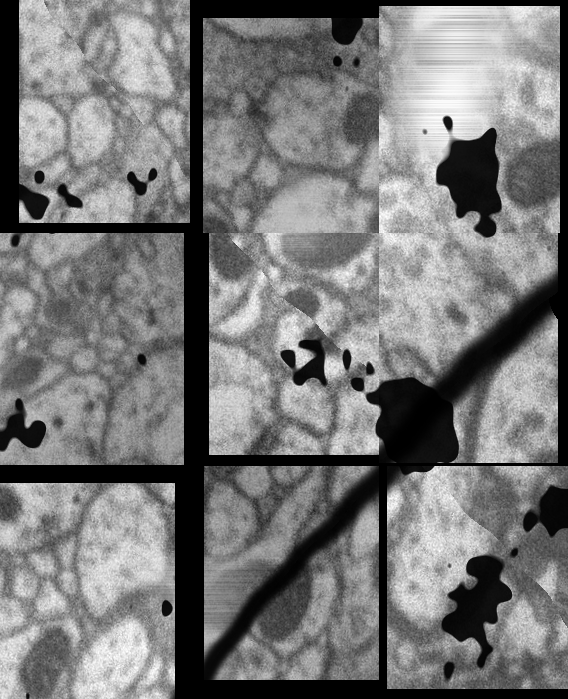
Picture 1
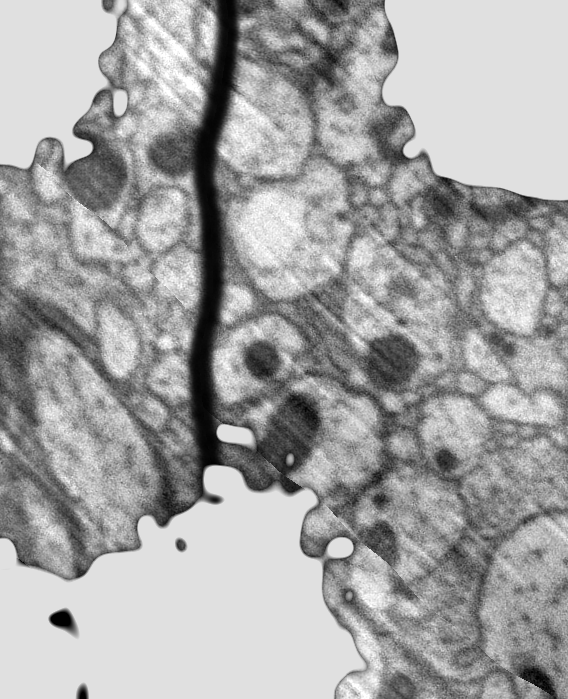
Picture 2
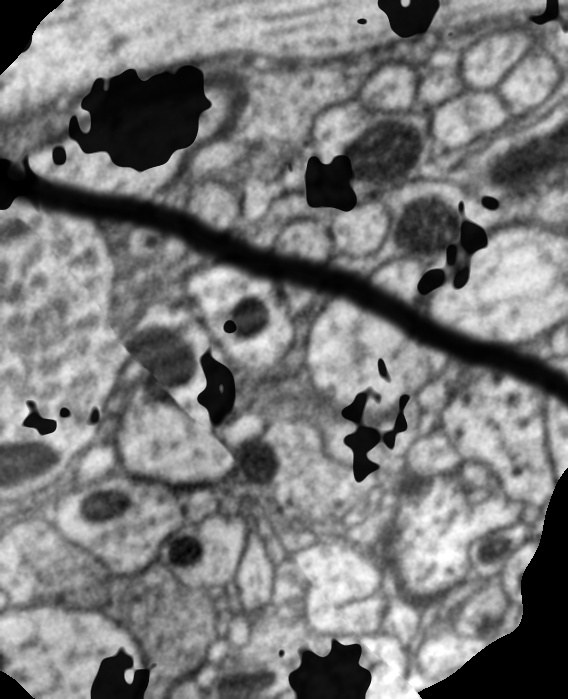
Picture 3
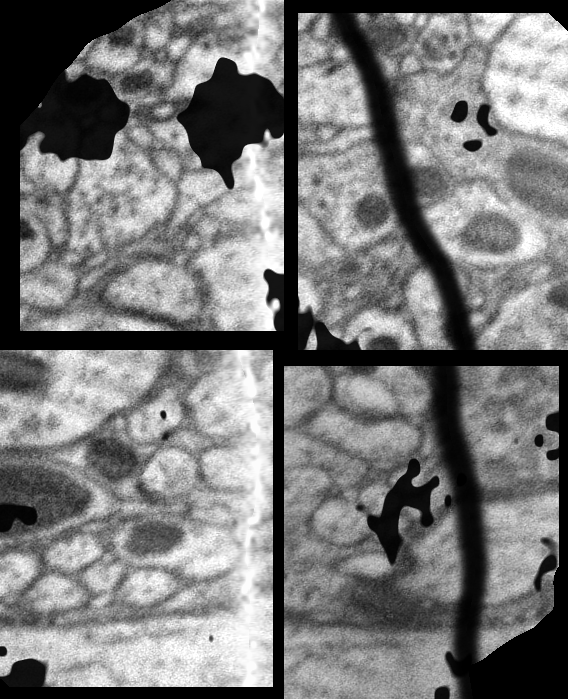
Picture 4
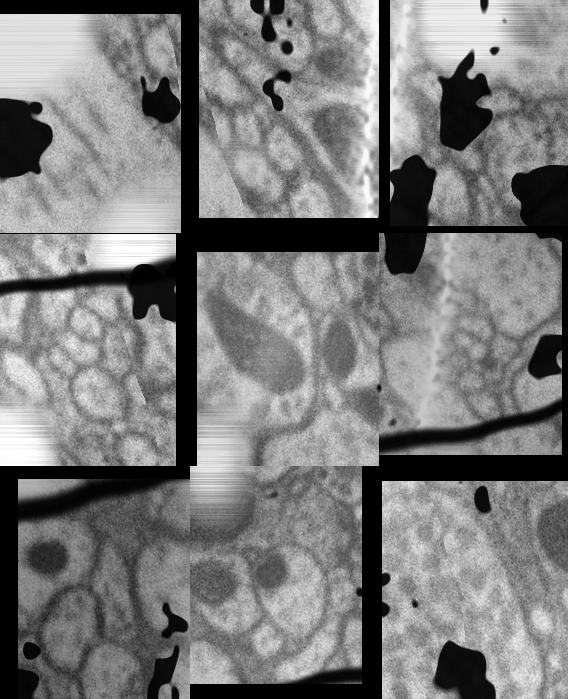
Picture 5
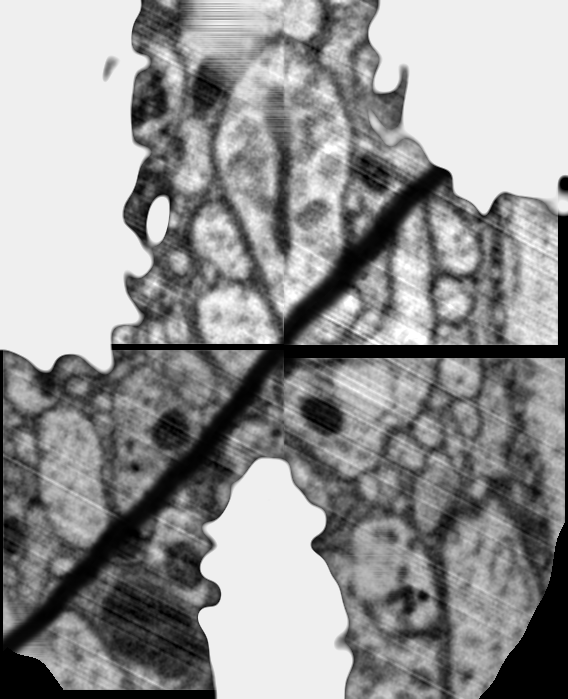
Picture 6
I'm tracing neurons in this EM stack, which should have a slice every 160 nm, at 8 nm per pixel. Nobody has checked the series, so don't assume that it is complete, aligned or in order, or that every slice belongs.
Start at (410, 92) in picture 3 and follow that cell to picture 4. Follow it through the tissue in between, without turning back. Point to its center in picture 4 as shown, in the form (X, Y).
(142, 589)

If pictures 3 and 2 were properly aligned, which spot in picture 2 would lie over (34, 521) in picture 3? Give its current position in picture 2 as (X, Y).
(413, 643)

